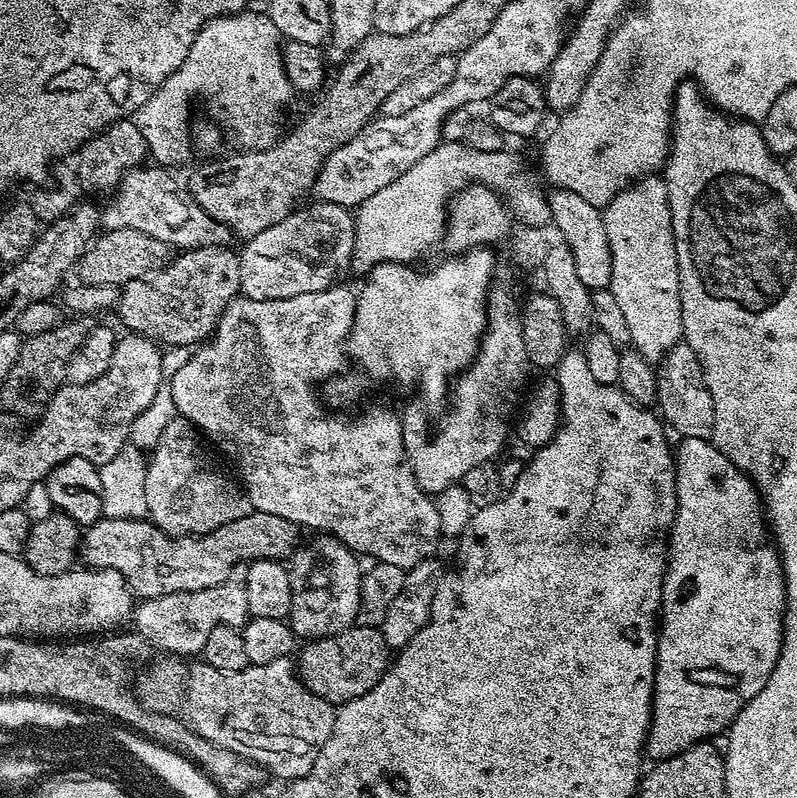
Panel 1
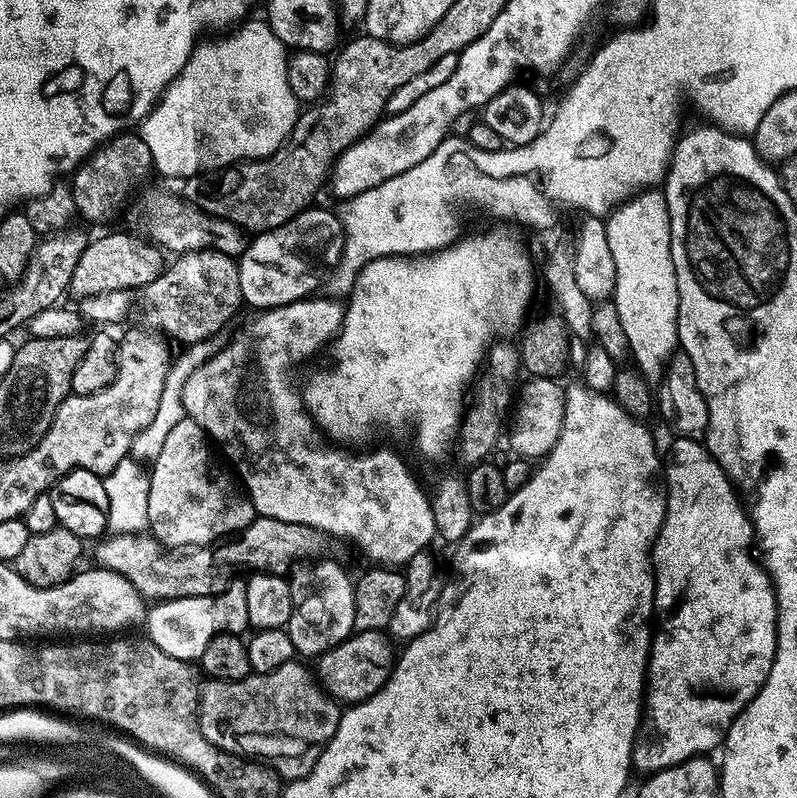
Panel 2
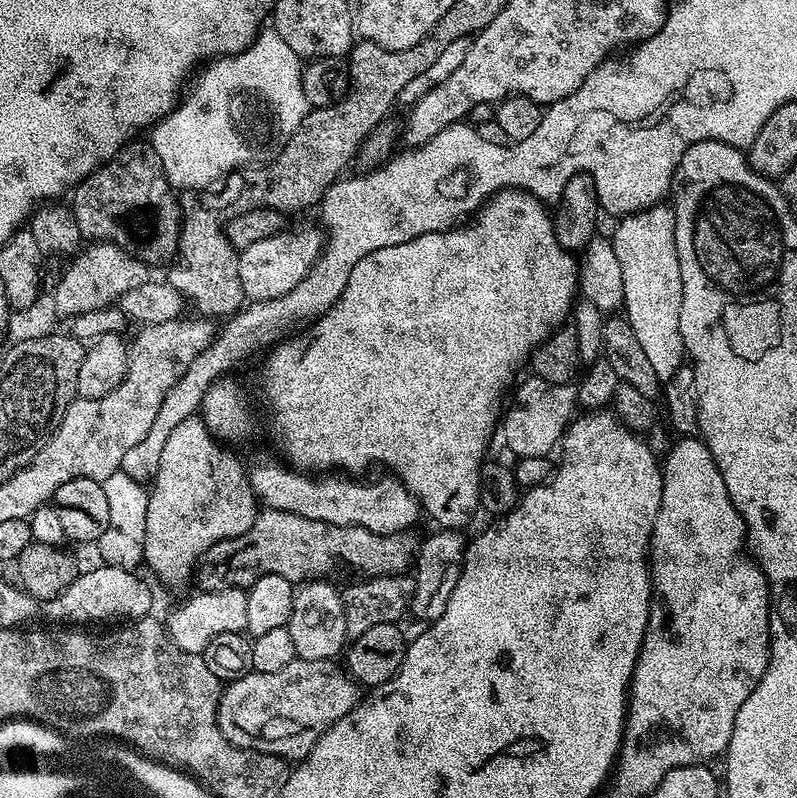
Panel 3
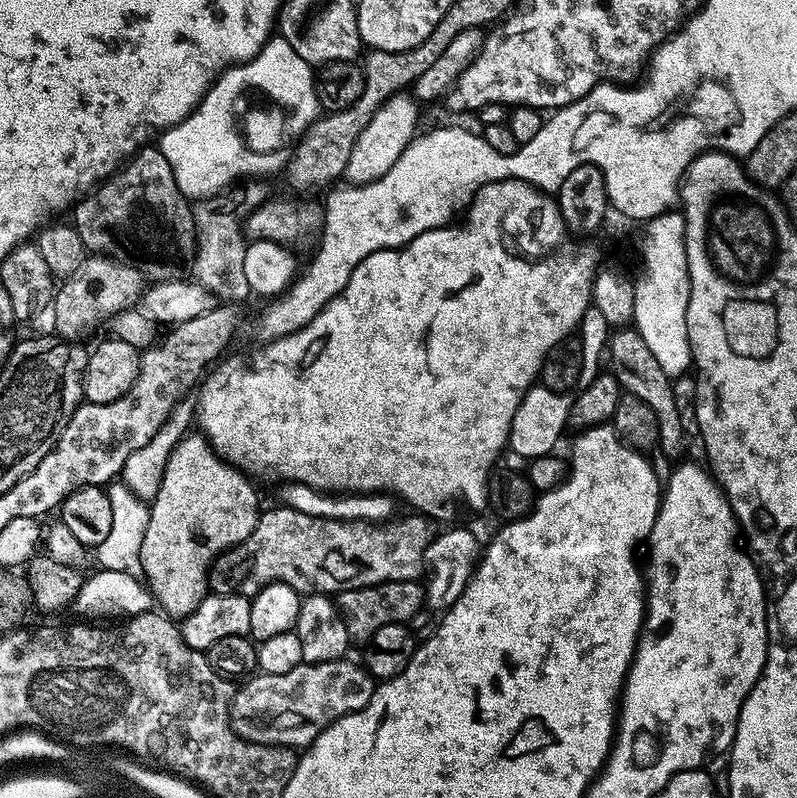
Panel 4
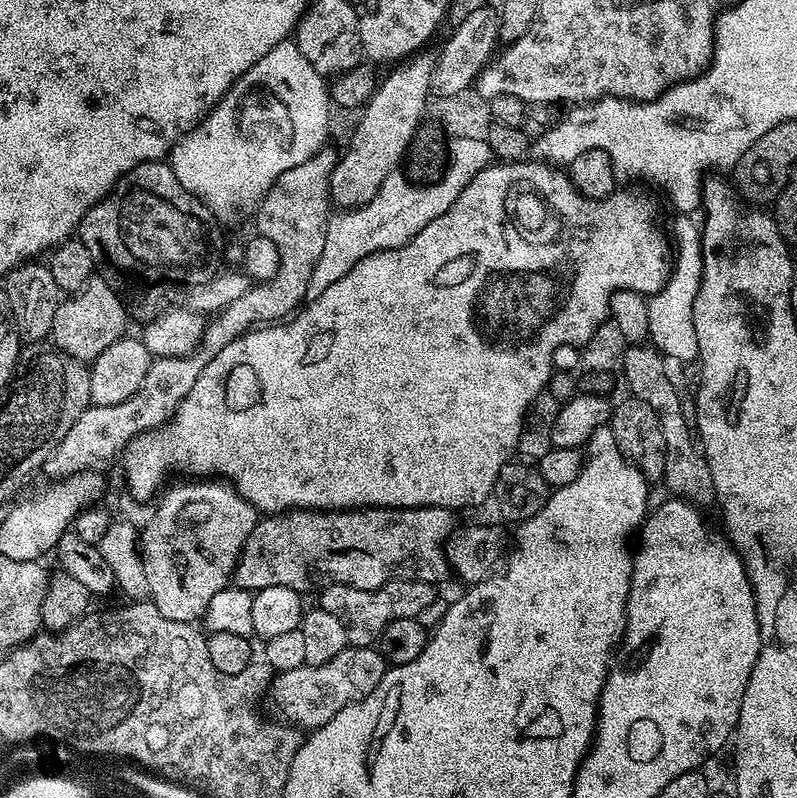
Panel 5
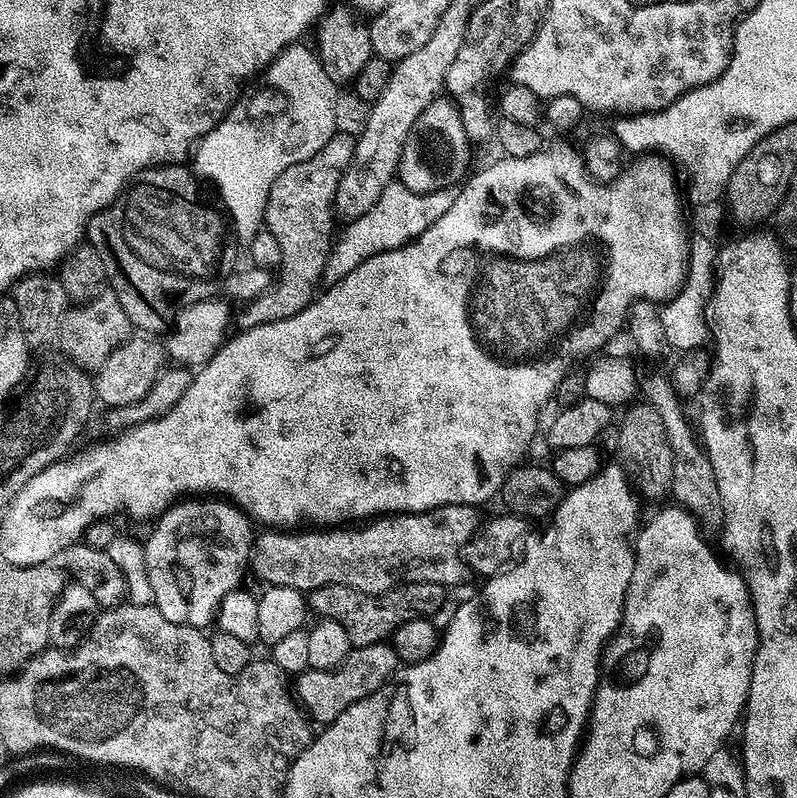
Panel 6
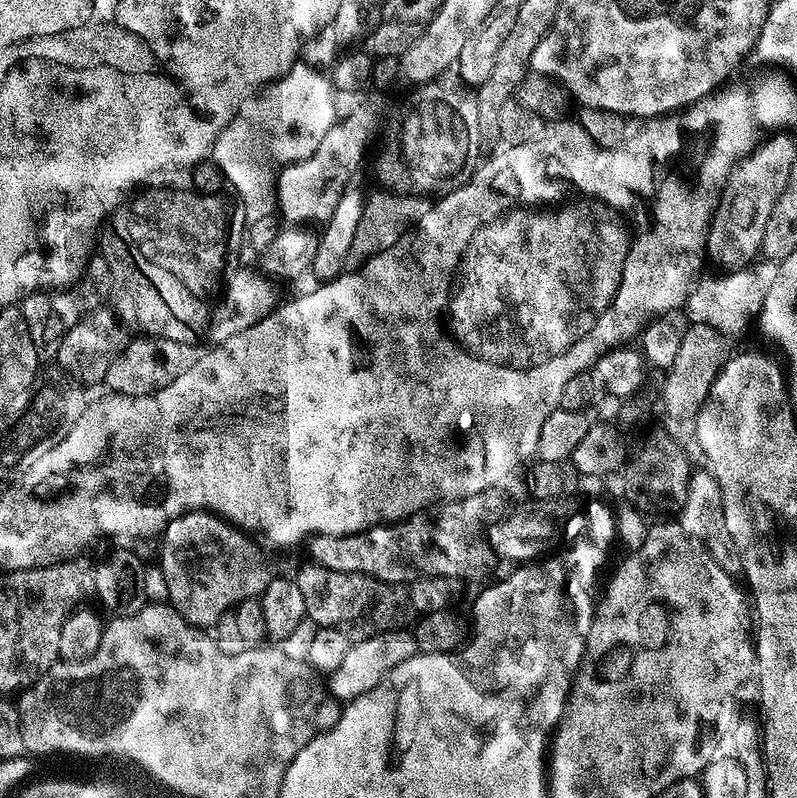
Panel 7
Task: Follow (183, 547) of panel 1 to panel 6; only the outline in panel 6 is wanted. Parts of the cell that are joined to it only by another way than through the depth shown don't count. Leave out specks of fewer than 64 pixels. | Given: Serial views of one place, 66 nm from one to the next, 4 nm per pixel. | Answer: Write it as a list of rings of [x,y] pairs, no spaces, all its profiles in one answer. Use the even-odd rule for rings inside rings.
[[[447,504],[429,512],[385,514],[363,526],[264,530],[252,545],[250,572],[265,580],[265,585],[290,586],[305,594],[323,584],[343,584],[358,592],[379,594],[387,589],[384,584],[376,584],[376,568],[380,568],[380,580],[388,580],[388,576],[394,581],[396,576],[416,576],[420,568],[412,568],[412,564],[428,564],[424,576],[432,576],[432,556],[436,552],[456,552],[456,548],[463,551],[464,544],[481,527],[482,519],[476,512],[479,511],[470,504]]]

